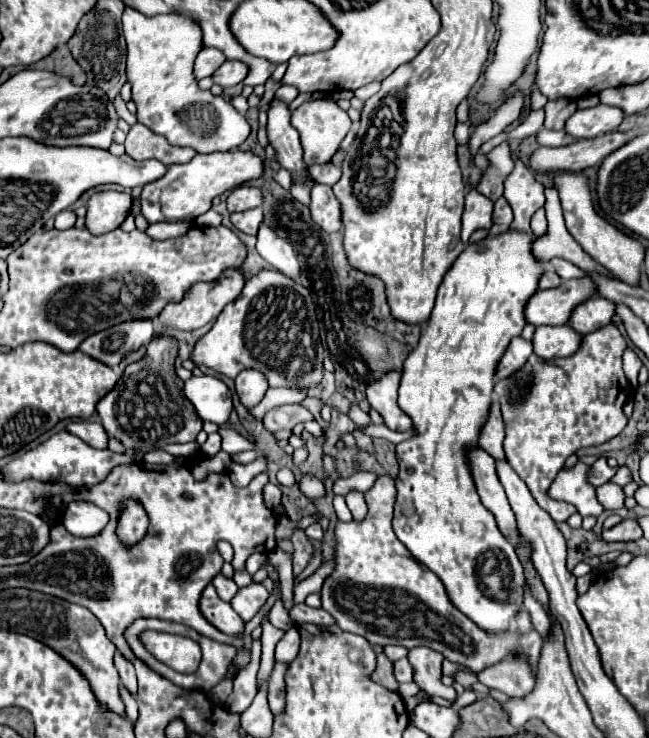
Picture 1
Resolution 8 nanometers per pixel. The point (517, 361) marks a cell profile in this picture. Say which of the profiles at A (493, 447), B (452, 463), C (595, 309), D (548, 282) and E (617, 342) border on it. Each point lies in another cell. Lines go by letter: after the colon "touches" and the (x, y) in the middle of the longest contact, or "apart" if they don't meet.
A: apart
B: touches (502, 355)
C: apart
D: apart
E: touches (517, 369)

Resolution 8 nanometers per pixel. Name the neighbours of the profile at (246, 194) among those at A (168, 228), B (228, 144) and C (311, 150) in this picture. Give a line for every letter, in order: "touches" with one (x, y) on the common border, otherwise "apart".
A: apart
B: apart
C: apart

